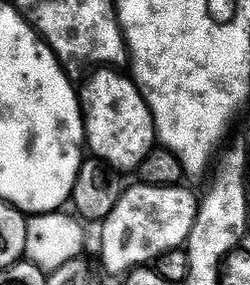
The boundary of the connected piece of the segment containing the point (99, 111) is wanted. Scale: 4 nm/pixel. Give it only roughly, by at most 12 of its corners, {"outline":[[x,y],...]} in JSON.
{"outline":[[112,66],[78,95],[91,155],[135,173],[158,137],[135,79]]}

